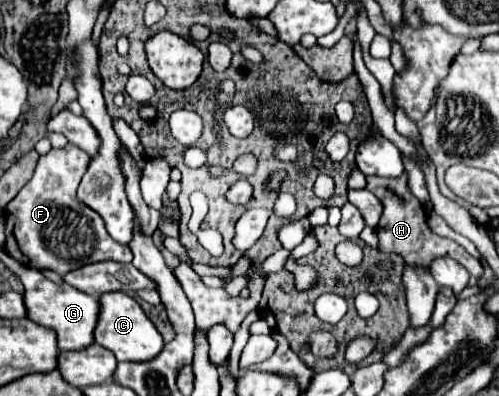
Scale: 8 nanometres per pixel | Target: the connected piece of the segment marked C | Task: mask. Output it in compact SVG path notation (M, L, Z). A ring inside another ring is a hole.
M106 292L106 296L100 296L100 316L94 330L94 342L112 350L118 362L144 362L152 360L162 348L162 336L154 328L154 324L148 320L140 304L130 298L124 292Z

